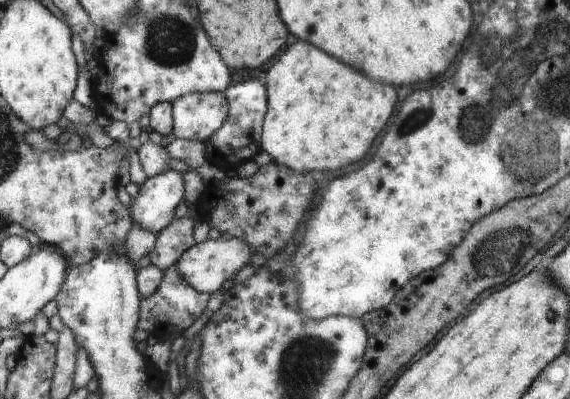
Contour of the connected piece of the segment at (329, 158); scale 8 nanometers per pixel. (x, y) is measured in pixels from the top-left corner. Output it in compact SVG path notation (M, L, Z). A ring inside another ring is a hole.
M301 40L291 44L279 56L279 60L267 70L266 80L267 104L260 148L271 156L275 164L286 166L301 174L311 173L313 170L319 170L319 172L341 170L347 164L359 162L369 152L373 140L387 124L397 102L397 90L393 86L371 82L363 74L353 72L351 68L339 64L335 58L329 58L329 54ZM319 94L327 96L329 102L319 100Z

